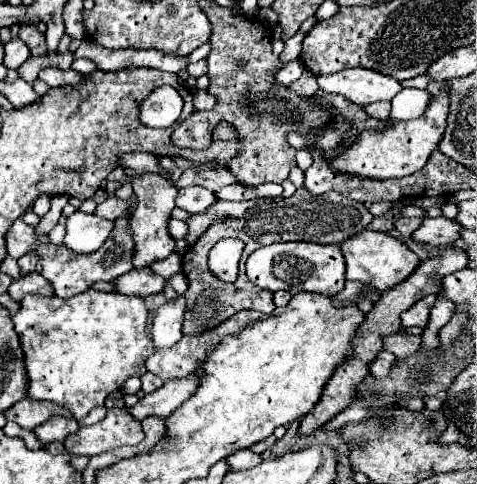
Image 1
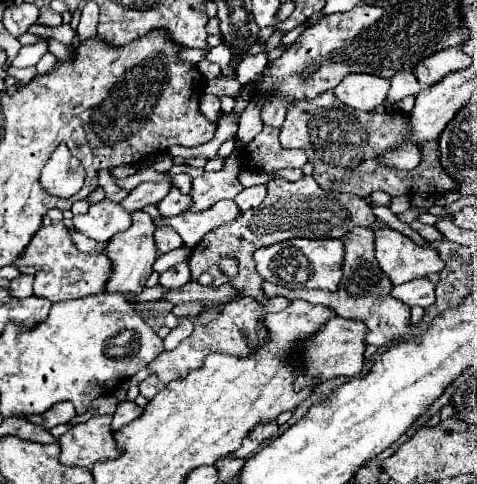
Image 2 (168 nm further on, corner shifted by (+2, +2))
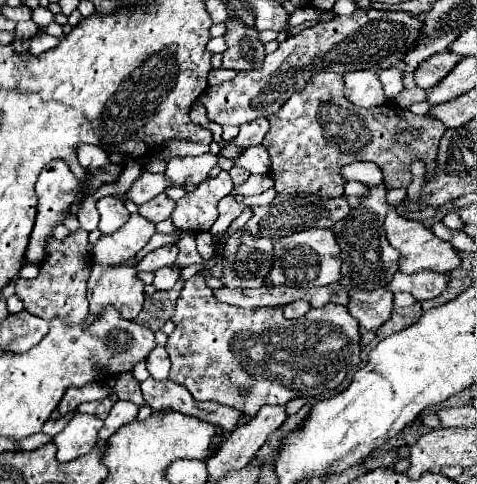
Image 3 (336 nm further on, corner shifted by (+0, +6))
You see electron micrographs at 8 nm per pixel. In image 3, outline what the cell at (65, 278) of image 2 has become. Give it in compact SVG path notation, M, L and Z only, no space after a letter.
M78 229L68 233L62 241L56 237L48 237L46 241L46 255L40 261L40 273L36 279L16 279L16 295L22 297L24 309L38 315L52 319L56 315L64 317L70 325L80 323L88 315L88 299L86 299L86 283L90 275L90 253L87 246L89 233Z

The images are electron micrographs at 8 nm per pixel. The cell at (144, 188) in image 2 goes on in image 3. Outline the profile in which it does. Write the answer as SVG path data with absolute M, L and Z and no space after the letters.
M198 155L198 157L172 157L166 165L164 175L170 179L170 187L186 185L186 183L198 183L208 177L210 169L216 165L216 155Z

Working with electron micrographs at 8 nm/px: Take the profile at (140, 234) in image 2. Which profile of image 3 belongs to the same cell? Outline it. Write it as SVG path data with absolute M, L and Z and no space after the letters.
M130 257L128 261L120 263L120 265L102 265L98 261L92 263L92 273L88 279L88 301L90 301L90 313L86 319L90 319L90 323L94 321L94 317L102 311L102 307L106 305L114 305L124 319L136 319L136 315L142 309L144 303L144 283L138 279L138 257Z

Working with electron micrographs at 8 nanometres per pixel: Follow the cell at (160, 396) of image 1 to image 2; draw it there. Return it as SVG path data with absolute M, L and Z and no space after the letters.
M122 401L122 403L118 403L118 409L116 409L116 413L114 413L114 419L112 419L110 429L116 431L116 429L128 425L128 423L134 421L140 413L142 413L142 409L140 409L134 401Z

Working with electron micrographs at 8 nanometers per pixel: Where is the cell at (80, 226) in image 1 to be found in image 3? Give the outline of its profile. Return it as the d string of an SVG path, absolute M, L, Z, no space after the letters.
M106 195L102 199L96 201L96 209L100 213L100 223L98 229L102 231L102 235L112 235L114 231L118 231L130 217L128 209L124 207L124 201L112 195Z

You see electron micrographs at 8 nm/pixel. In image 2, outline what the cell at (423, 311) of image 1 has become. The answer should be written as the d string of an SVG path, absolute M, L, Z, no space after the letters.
M412 279L408 283L392 287L392 297L402 301L404 305L420 305L420 307L430 307L434 303L434 281L430 279Z

